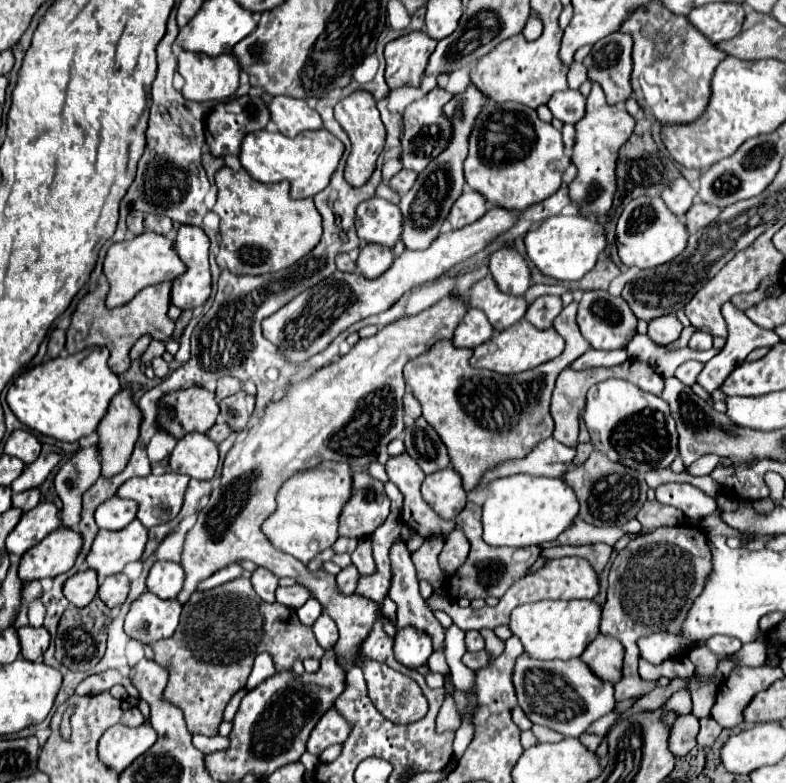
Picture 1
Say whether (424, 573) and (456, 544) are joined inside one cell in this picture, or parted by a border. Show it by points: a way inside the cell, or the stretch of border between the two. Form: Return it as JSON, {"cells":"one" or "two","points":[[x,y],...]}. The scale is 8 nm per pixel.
{"cells":"two","points":[[445,539],[443,550],[442,552],[440,552],[439,555],[439,565],[442,569],[442,572],[444,572],[446,576]]}

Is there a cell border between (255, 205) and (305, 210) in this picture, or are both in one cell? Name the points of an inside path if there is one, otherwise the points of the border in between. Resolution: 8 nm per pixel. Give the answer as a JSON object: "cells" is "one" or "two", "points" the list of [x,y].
{"cells":"one","points":[[260,195]]}

